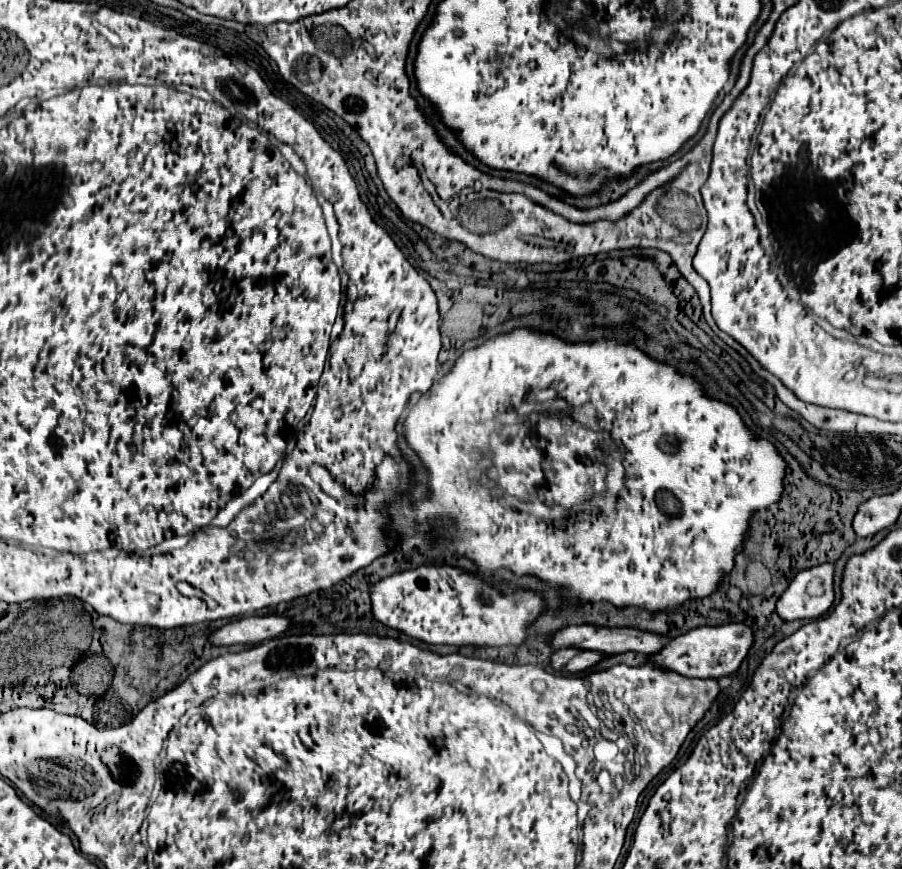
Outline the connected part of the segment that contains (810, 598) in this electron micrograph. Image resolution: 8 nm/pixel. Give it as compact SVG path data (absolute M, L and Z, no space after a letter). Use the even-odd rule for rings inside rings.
M823 563L811 569L801 571L791 585L787 587L787 591L779 597L777 601L777 613L785 619L785 621L795 621L795 619L817 619L823 613L827 613L835 601L835 593L833 593L833 571L835 565L833 563ZM813 577L819 577L823 581L823 593L819 595L811 595L807 591L809 583Z

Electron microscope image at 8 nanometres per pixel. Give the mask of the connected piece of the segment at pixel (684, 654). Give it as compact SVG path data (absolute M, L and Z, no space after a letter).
M725 623L717 627L697 627L685 635L679 635L667 643L667 647L653 657L657 665L677 671L685 677L711 677L719 679L739 669L747 651L753 645L753 629L745 623Z

